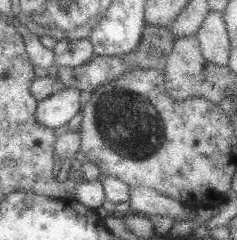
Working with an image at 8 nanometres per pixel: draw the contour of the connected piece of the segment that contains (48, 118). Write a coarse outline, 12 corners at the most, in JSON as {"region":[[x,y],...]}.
{"region":[[65,87],[38,102],[36,120],[62,130],[80,111],[80,91]]}

